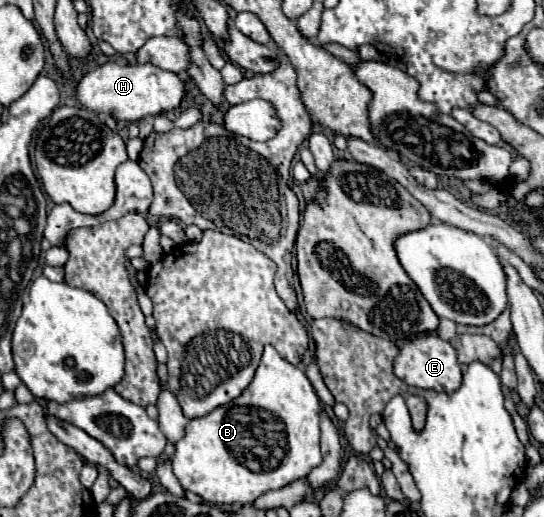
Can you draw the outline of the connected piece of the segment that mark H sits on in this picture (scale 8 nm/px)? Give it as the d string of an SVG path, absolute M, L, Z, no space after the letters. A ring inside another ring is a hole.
M106 62L96 70L88 72L78 88L76 98L80 104L94 112L108 112L116 120L138 122L146 116L158 116L176 110L186 100L186 82L168 70L162 70L150 62L146 64L116 64Z

